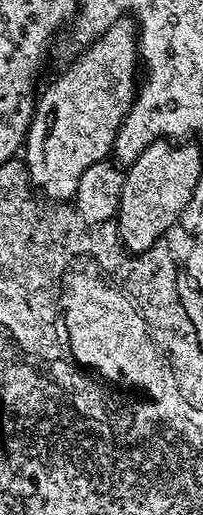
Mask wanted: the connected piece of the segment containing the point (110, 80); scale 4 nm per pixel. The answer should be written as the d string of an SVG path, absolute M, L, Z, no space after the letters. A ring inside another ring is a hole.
M122 19L116 21L111 27L107 27L105 32L88 46L89 49L86 53L81 53L65 70L61 73L61 78L50 87L49 90L42 92L36 98L35 108L33 111L33 118L29 124L29 131L25 137L23 146L23 164L26 171L29 172L29 179L34 190L40 191L41 189L46 198L58 203L69 203L76 198L77 184L79 183L79 175L83 175L83 171L87 171L87 167L91 167L95 163L106 160L113 152L113 144L117 138L117 133L121 130L121 124L125 122L125 116L129 113L130 107L133 106L133 99L137 96L137 87L139 84L139 50L137 47L137 32L136 24L132 20Z

